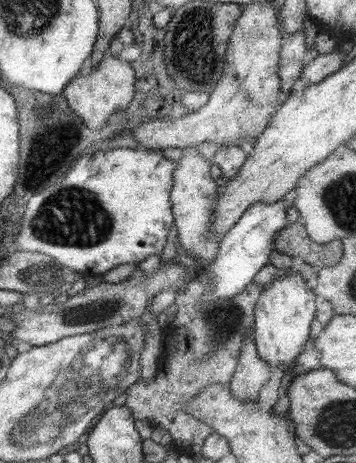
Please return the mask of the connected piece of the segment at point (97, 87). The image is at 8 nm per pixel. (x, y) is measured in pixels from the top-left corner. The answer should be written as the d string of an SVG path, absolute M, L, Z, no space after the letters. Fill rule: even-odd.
M119 56L106 57L88 73L76 76L64 88L63 96L68 107L84 120L84 124L92 131L102 131L110 115L126 110L134 96L135 71L128 62L120 60Z

